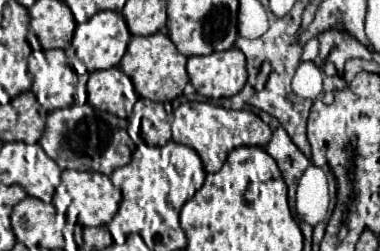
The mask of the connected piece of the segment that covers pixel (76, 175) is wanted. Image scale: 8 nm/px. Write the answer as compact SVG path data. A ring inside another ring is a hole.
M62 171L62 183L78 207L82 227L108 225L118 211L120 191L104 173L96 171Z

